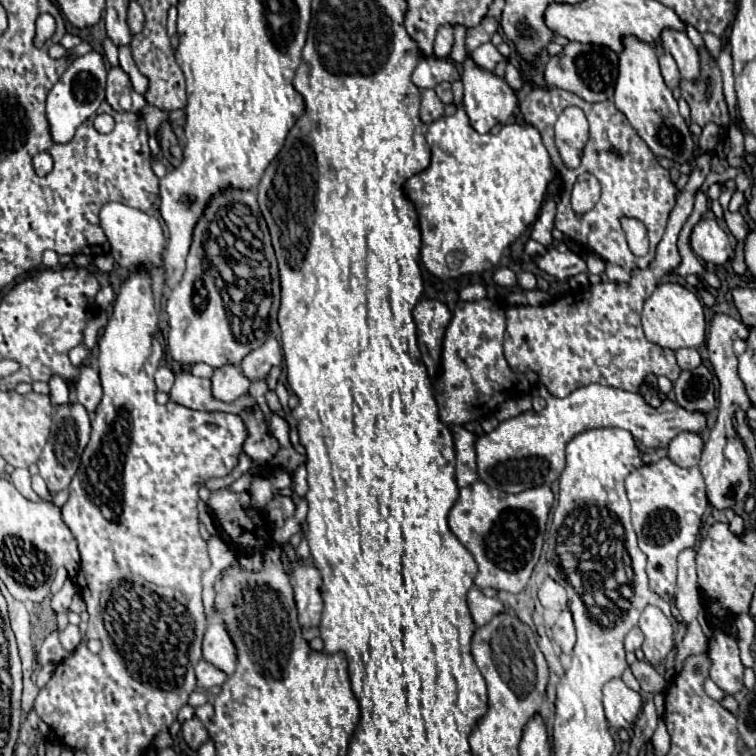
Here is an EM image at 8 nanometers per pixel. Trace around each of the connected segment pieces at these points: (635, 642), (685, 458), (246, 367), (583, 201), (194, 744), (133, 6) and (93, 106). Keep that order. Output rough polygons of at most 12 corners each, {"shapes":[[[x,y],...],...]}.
{"shapes":[[[639,627],[625,637],[625,651],[637,651],[643,645]],[[683,431],[671,439],[667,457],[679,467],[699,465],[703,441]],[[267,339],[241,361],[249,381],[265,381],[281,365],[277,339]],[[583,173],[573,187],[573,209],[585,213],[599,201],[599,183]],[[193,717],[183,723],[183,739],[197,749],[209,739],[207,727]],[[137,1],[129,3],[129,29],[137,35],[143,29],[145,15]],[[77,57],[47,95],[49,133],[69,143],[105,99],[105,63]]]}

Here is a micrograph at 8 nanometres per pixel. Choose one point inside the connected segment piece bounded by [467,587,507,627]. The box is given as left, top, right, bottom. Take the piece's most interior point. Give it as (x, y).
(483, 609)

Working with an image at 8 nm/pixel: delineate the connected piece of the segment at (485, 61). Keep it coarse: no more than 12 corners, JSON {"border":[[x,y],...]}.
{"border":[[493,43],[477,47],[471,53],[479,67],[493,71],[503,55]]}

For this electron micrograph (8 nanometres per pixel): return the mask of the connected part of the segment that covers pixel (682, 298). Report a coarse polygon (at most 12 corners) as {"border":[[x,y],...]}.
{"border":[[679,283],[645,301],[645,337],[663,349],[706,339],[703,303]]}

